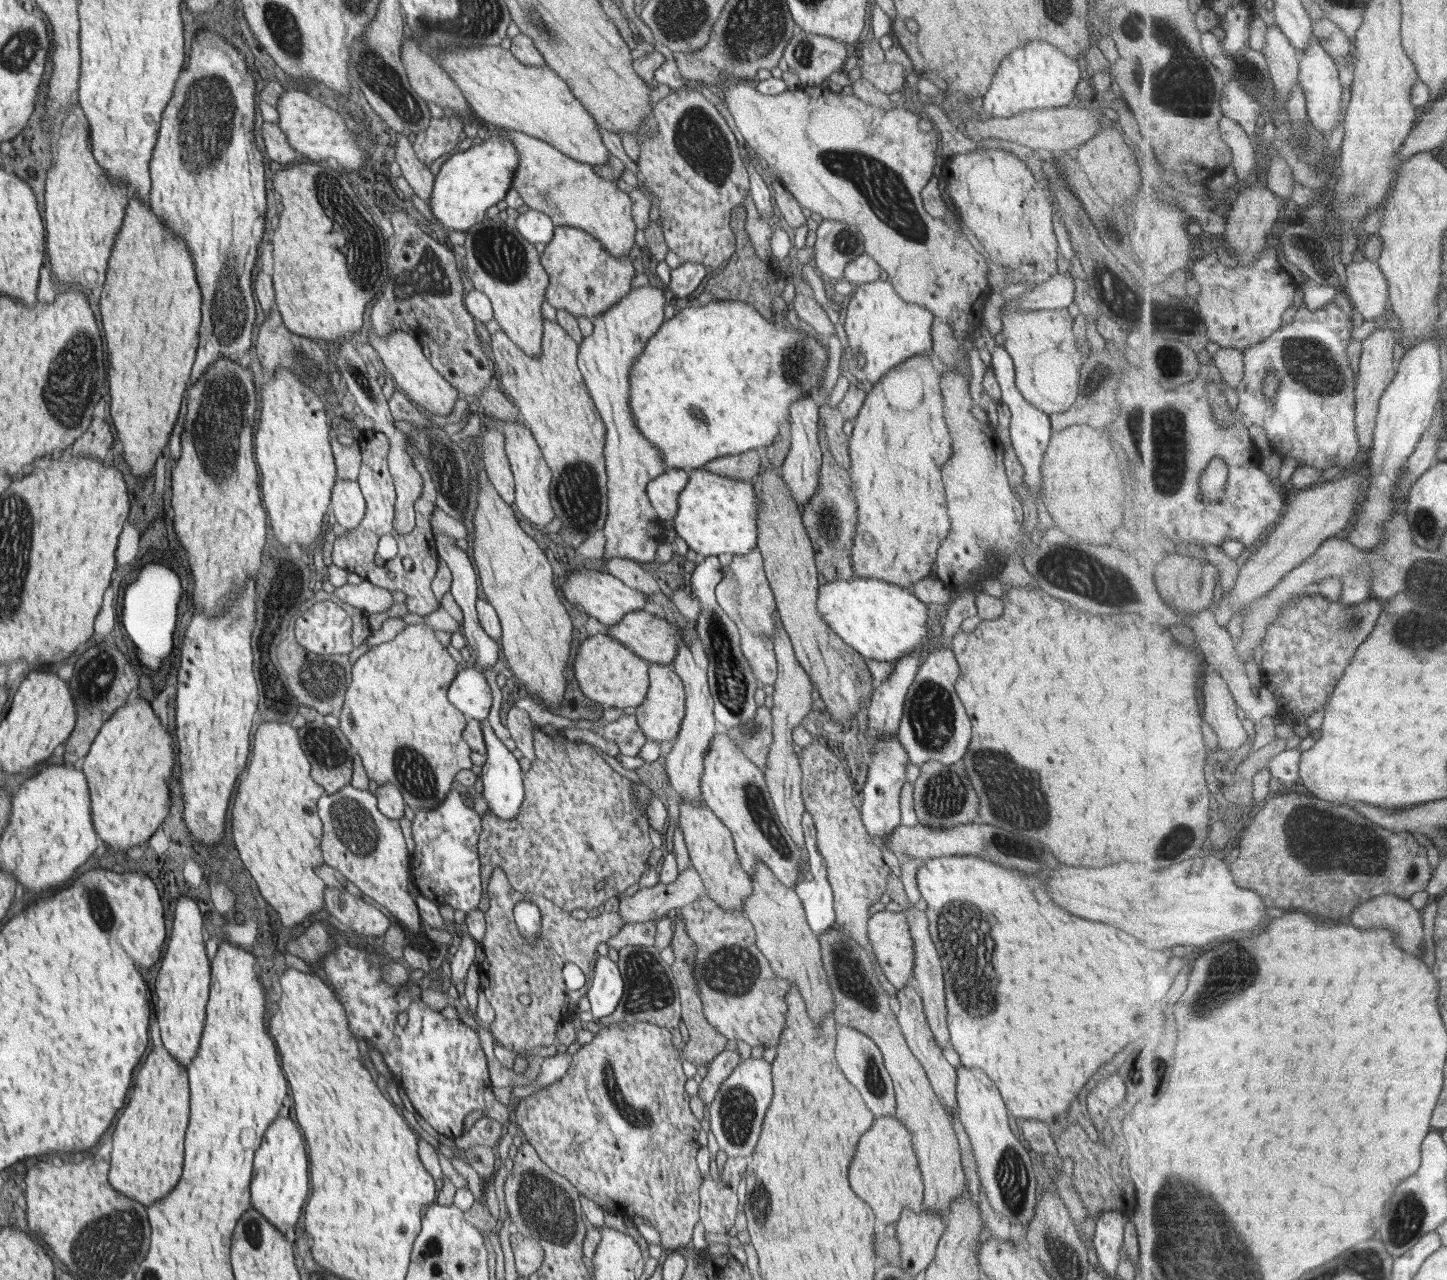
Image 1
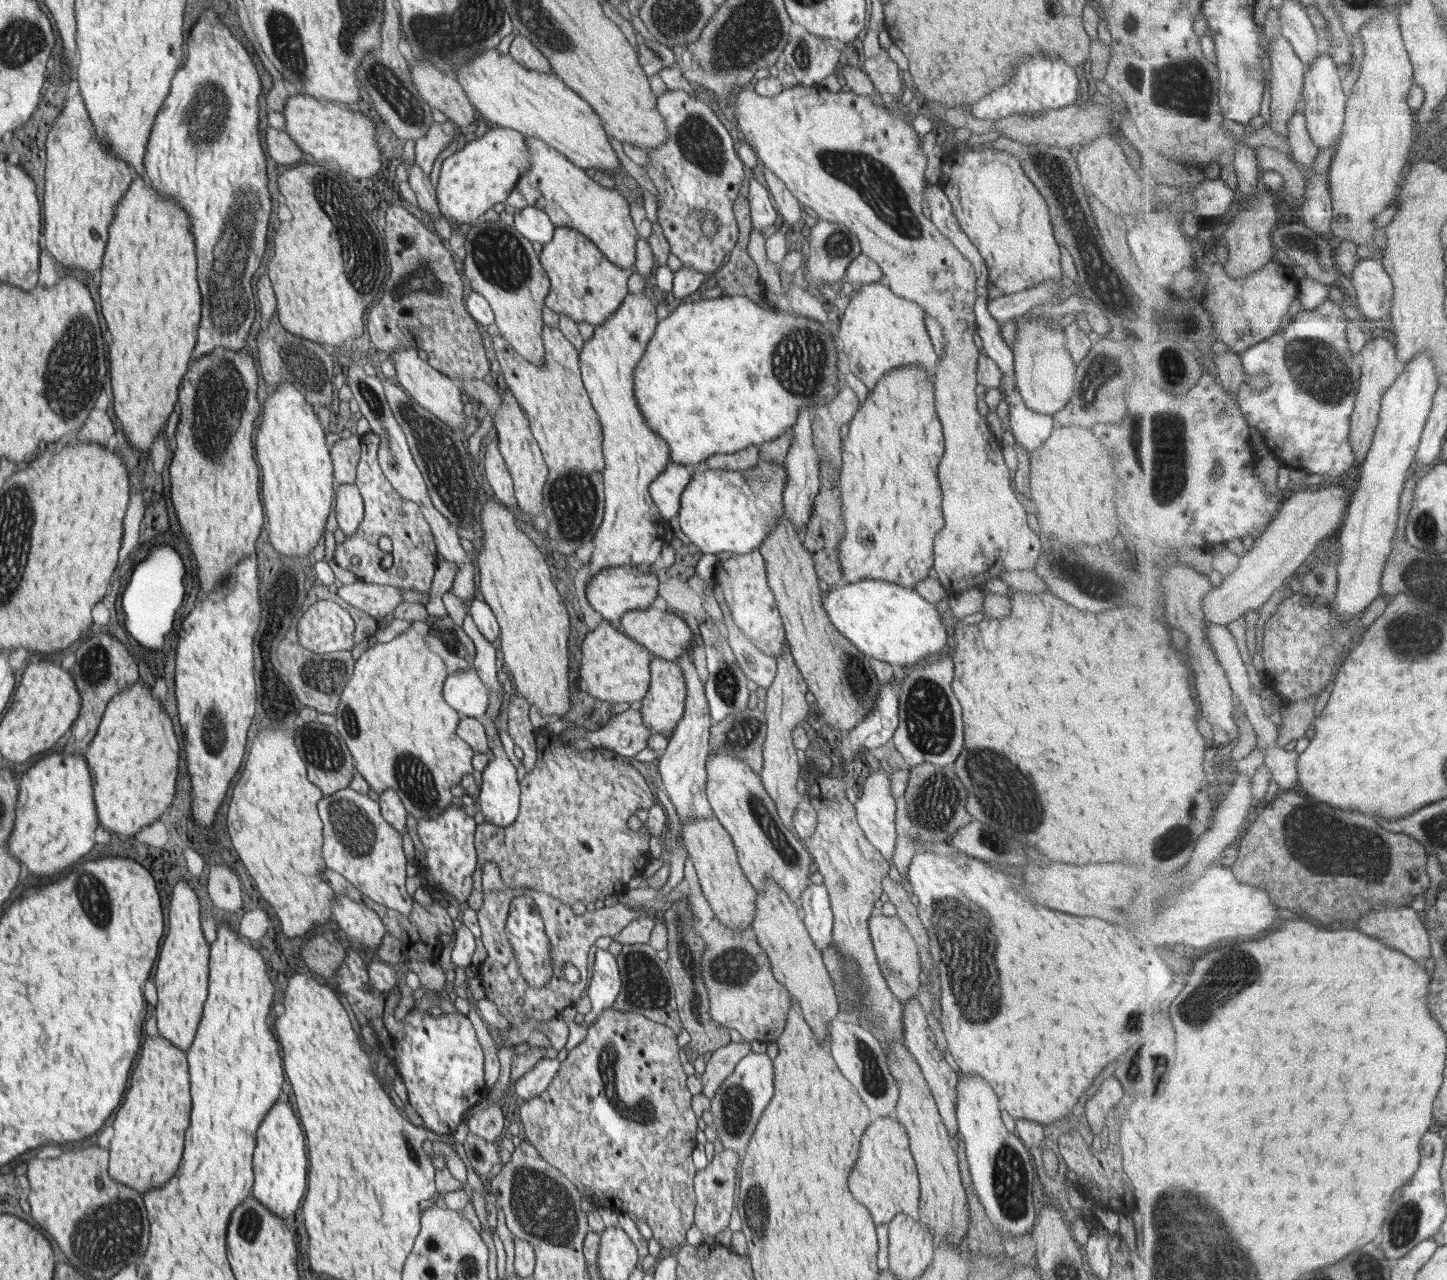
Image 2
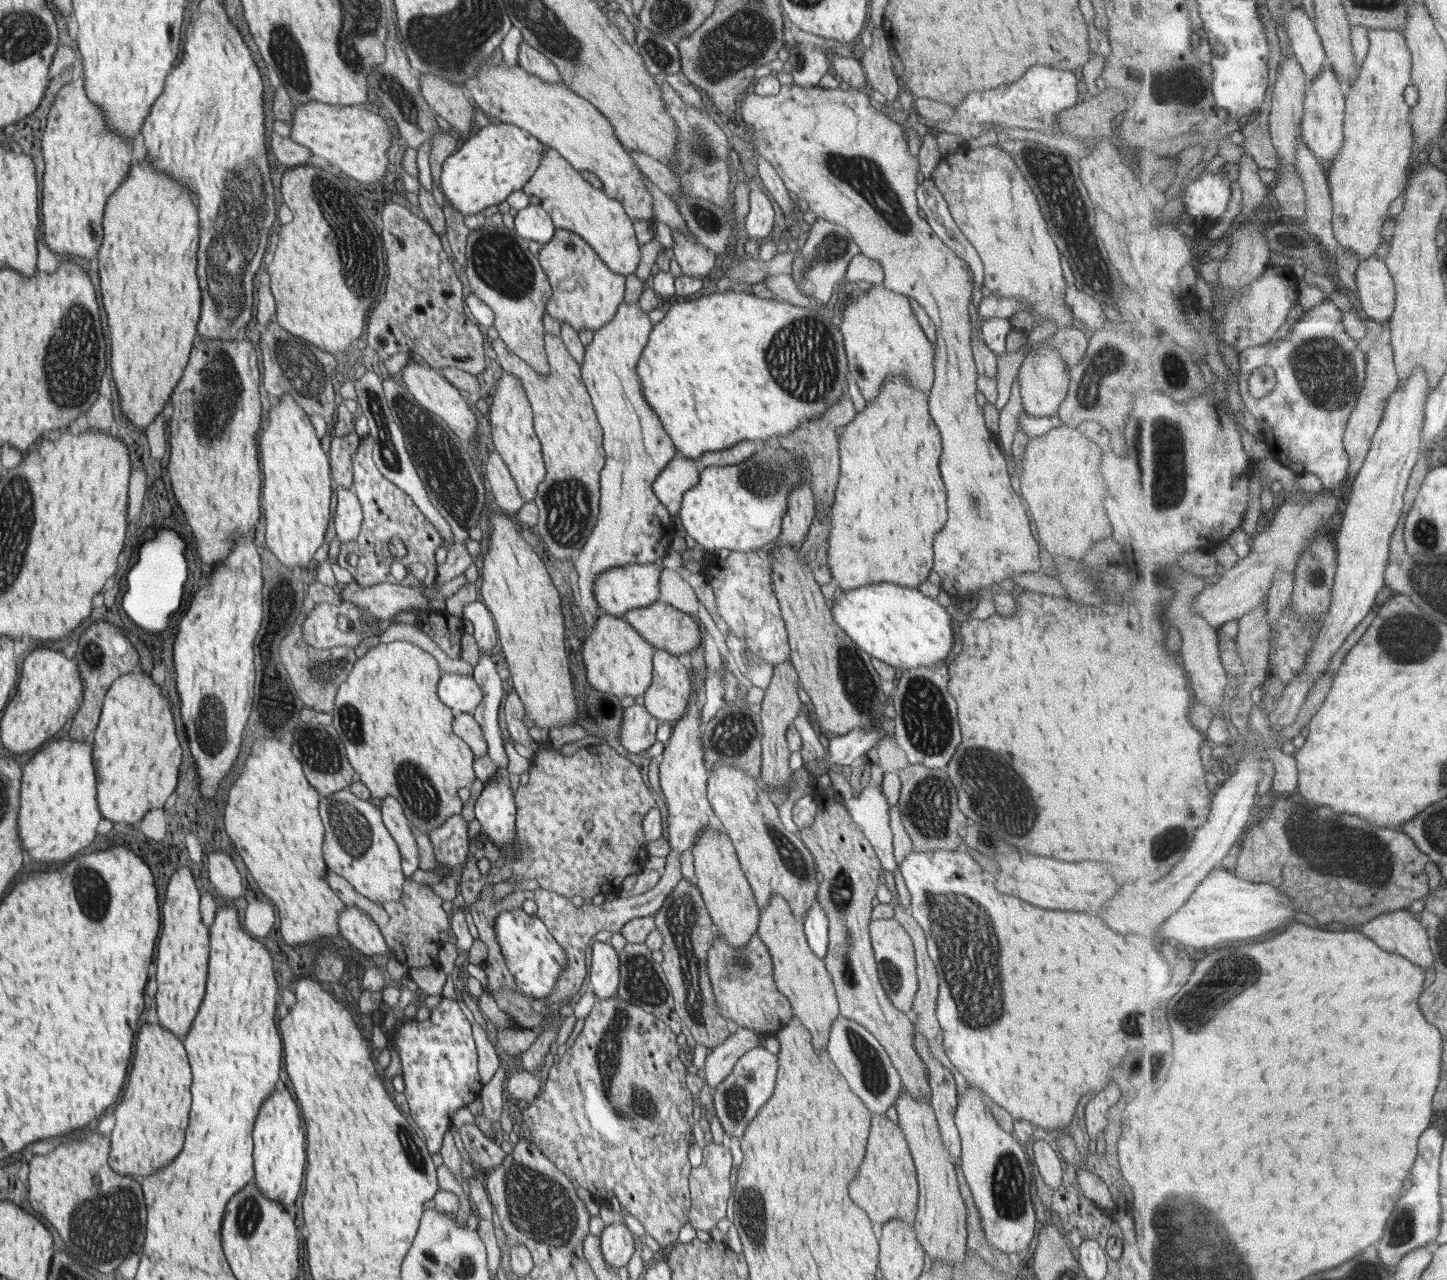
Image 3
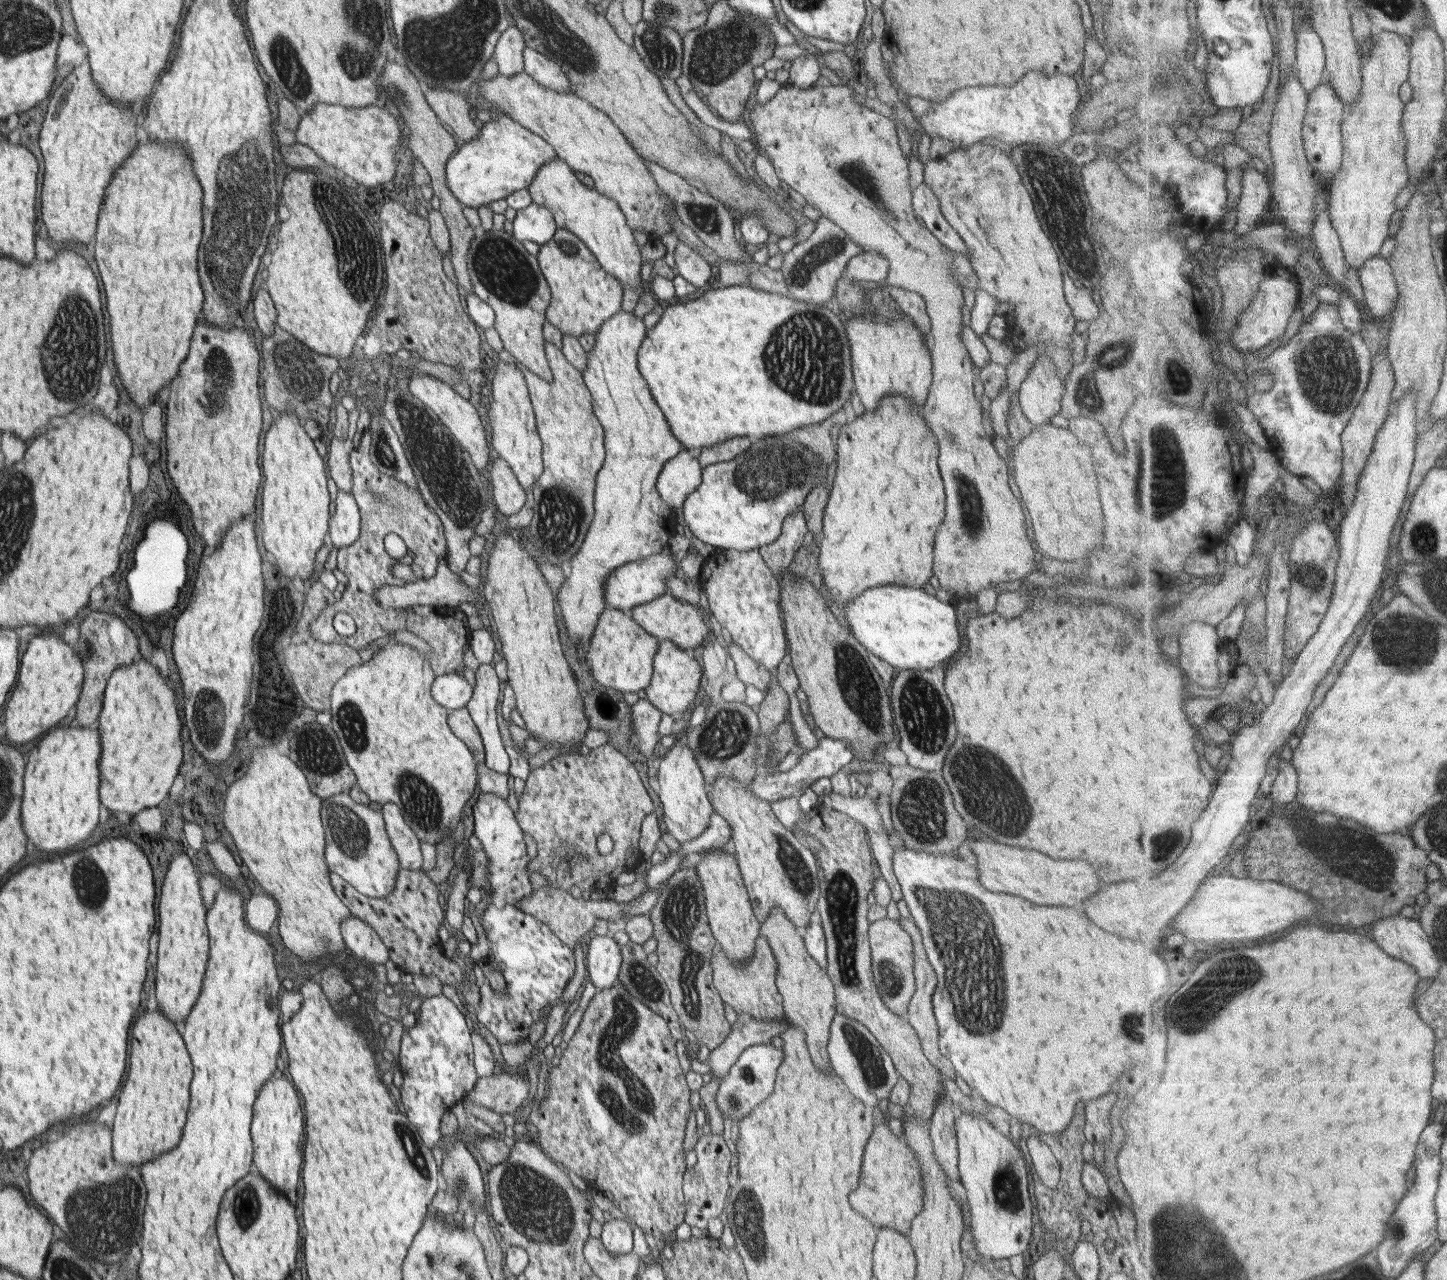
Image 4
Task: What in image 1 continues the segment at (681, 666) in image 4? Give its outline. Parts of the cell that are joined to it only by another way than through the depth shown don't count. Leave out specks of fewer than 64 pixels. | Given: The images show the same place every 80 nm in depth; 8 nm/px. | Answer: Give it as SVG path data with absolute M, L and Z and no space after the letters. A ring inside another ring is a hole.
M672 663L649 665L649 689L645 701L636 707L635 717L640 730L648 740L660 744L675 742L685 717L685 690L682 679L676 674Z

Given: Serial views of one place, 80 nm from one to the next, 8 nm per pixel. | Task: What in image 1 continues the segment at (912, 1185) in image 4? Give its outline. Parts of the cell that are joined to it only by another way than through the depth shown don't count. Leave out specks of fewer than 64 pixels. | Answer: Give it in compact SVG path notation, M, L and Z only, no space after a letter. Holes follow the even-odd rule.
M895 1116L876 1117L872 1127L860 1138L858 1150L856 1150L854 1158L852 1158L852 1164L850 1164L850 1184L852 1184L852 1190L864 1202L868 1202L872 1206L872 1210L876 1214L876 1220L880 1220L880 1226L896 1222L906 1206L916 1213L924 1210L924 1186L922 1184L922 1174L920 1173L921 1170L916 1153L912 1148L912 1137L908 1129Z

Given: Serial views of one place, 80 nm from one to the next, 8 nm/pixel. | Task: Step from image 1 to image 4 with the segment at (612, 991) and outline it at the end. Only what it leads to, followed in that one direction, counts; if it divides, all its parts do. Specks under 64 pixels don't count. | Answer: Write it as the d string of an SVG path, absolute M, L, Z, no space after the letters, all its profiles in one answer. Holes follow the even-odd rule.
M589 937L587 970L590 981L596 989L612 988L619 980L619 970L622 962L621 947L614 937Z

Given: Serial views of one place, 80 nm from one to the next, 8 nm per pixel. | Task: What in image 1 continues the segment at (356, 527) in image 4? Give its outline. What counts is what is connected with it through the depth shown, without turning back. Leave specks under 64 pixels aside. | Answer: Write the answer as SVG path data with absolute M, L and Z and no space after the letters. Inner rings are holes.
M336 480L332 489L332 521L337 521L346 531L355 529L363 519L366 503L358 481Z

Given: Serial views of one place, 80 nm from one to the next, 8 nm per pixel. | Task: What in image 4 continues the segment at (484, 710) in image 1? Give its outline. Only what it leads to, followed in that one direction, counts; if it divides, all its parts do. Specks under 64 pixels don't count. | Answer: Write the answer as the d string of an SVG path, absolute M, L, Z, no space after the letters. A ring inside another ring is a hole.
M448 673L437 676L431 688L434 702L444 706L449 712L464 709L473 697L474 687L464 675Z

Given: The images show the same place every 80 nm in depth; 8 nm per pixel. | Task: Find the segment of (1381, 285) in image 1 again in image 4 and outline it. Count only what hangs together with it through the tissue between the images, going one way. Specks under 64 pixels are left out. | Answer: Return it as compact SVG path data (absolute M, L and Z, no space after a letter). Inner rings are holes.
M1382 255L1374 257L1359 272L1369 313L1380 317L1393 314L1399 305L1401 290L1391 260Z

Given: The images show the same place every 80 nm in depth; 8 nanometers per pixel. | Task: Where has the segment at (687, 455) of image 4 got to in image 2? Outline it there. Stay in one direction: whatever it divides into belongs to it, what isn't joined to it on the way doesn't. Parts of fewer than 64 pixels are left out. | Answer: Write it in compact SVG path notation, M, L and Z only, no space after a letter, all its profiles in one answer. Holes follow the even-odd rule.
M670 460L664 472L650 483L650 496L667 521L679 511L681 494L692 475L688 466Z

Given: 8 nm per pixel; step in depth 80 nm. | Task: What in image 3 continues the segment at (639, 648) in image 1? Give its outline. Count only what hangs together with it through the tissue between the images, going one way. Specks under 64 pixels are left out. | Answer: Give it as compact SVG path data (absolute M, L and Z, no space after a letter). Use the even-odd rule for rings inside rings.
M656 602L651 606L630 610L623 616L623 619L628 622L628 625L634 627L634 631L650 645L674 656L689 653L701 644L701 633L692 615L680 611L672 605L666 605L666 603Z

